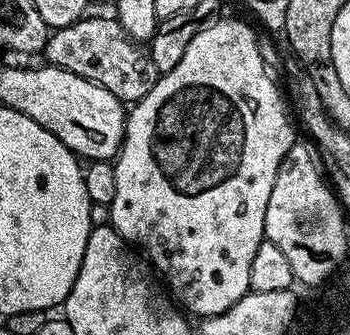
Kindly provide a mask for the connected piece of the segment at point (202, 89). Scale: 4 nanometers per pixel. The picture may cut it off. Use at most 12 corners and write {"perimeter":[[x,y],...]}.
{"perimeter":[[221,17],[131,104],[110,226],[189,316],[248,294],[292,123]]}

